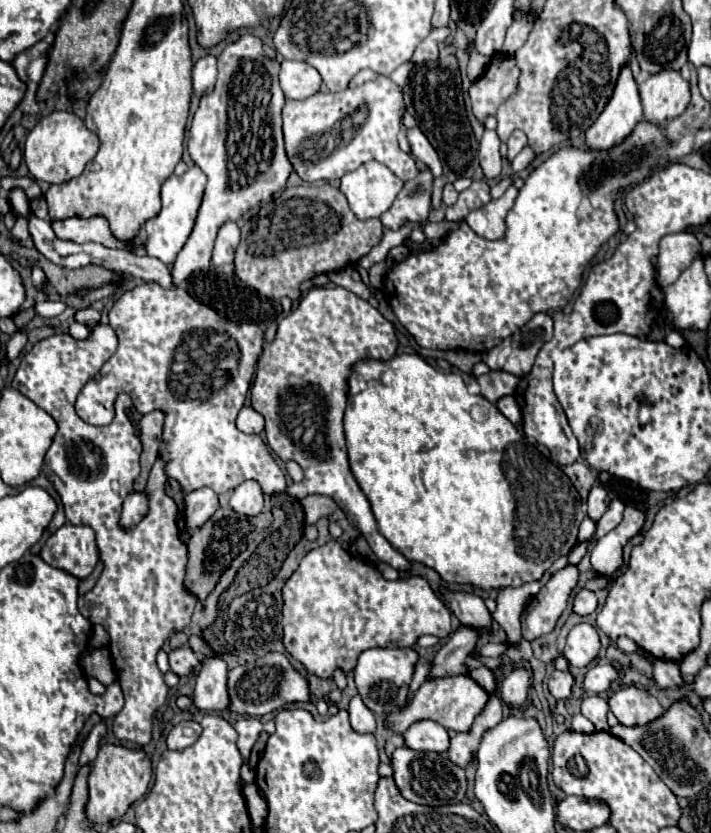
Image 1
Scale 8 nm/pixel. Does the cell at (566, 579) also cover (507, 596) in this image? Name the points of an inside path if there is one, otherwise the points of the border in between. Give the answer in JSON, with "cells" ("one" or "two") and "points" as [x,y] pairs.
{"cells":"two","points":[[522,640],[521,616],[526,607],[528,607],[529,602],[540,592],[540,589],[550,580],[554,573],[561,571],[567,566]]}

